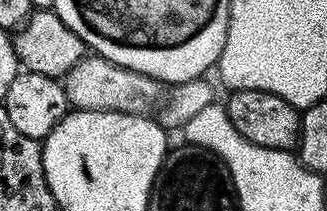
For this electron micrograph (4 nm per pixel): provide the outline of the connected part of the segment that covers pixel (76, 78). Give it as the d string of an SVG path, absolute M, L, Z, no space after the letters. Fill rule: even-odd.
M94 54L84 55L83 60L62 77L61 83L68 105L81 112L124 112L130 116L141 116L150 113L150 108L154 109L165 96L165 88L160 81Z

